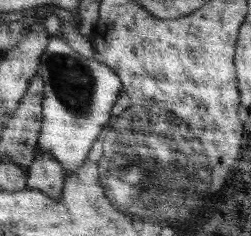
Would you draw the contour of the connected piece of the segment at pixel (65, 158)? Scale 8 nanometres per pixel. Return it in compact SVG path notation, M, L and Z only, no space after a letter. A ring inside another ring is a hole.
M50 36L37 73L45 87L37 149L51 153L60 162L65 175L70 175L84 163L102 127L107 125L121 81L110 67L94 57L86 58L74 52L58 36Z

